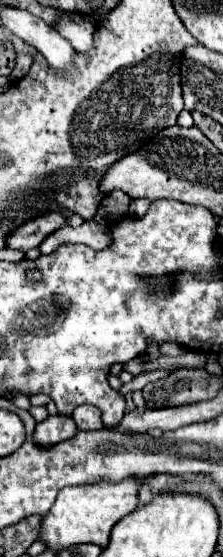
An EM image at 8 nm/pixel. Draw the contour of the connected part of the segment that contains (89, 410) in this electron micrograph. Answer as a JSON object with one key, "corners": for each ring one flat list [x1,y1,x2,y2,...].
{"corners":[[84,404,80,408,76,408,72,412,72,418,78,426,78,430,98,430,102,428,102,420,100,420,100,410,98,408,92,408,90,404]]}

